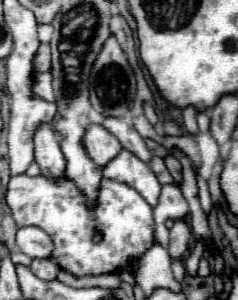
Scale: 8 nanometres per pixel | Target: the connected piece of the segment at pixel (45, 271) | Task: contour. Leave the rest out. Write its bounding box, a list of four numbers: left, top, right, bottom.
[29,260,59,280]

